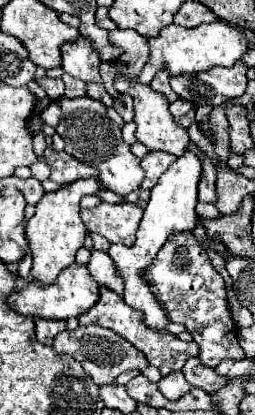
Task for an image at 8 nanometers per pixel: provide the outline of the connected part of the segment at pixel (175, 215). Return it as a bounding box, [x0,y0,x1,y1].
[109,151,201,333]

